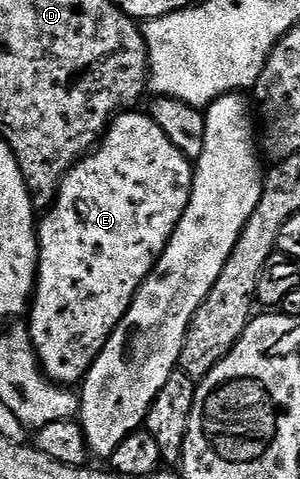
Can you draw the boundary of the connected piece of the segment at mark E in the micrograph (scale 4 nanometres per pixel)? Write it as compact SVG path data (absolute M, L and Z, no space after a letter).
M121 111L110 120L109 127L100 138L96 148L86 153L66 173L65 178L61 181L61 189L57 193L56 201L42 216L46 217L42 221L40 218L37 225L37 284L31 298L31 308L27 313L27 324L33 340L33 349L37 352L37 359L41 363L42 369L45 370L45 376L66 387L76 386L84 381L85 376L89 374L90 367L100 355L107 339L113 334L115 327L123 319L123 315L127 315L139 287L145 282L150 271L156 267L162 251L169 246L171 235L187 207L189 196L193 190L194 166L179 151L179 147L175 147L175 143L171 143L171 139L167 139L167 135L163 135L163 131L153 122L148 112L137 112Z

